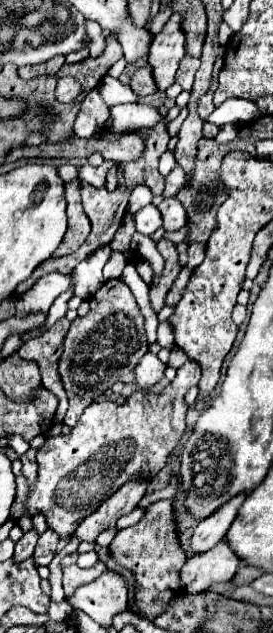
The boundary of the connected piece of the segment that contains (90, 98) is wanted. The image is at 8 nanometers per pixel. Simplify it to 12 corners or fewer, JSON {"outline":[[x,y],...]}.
{"outline":[[98,88],[86,94],[72,130],[88,138],[106,124],[110,108]]}

